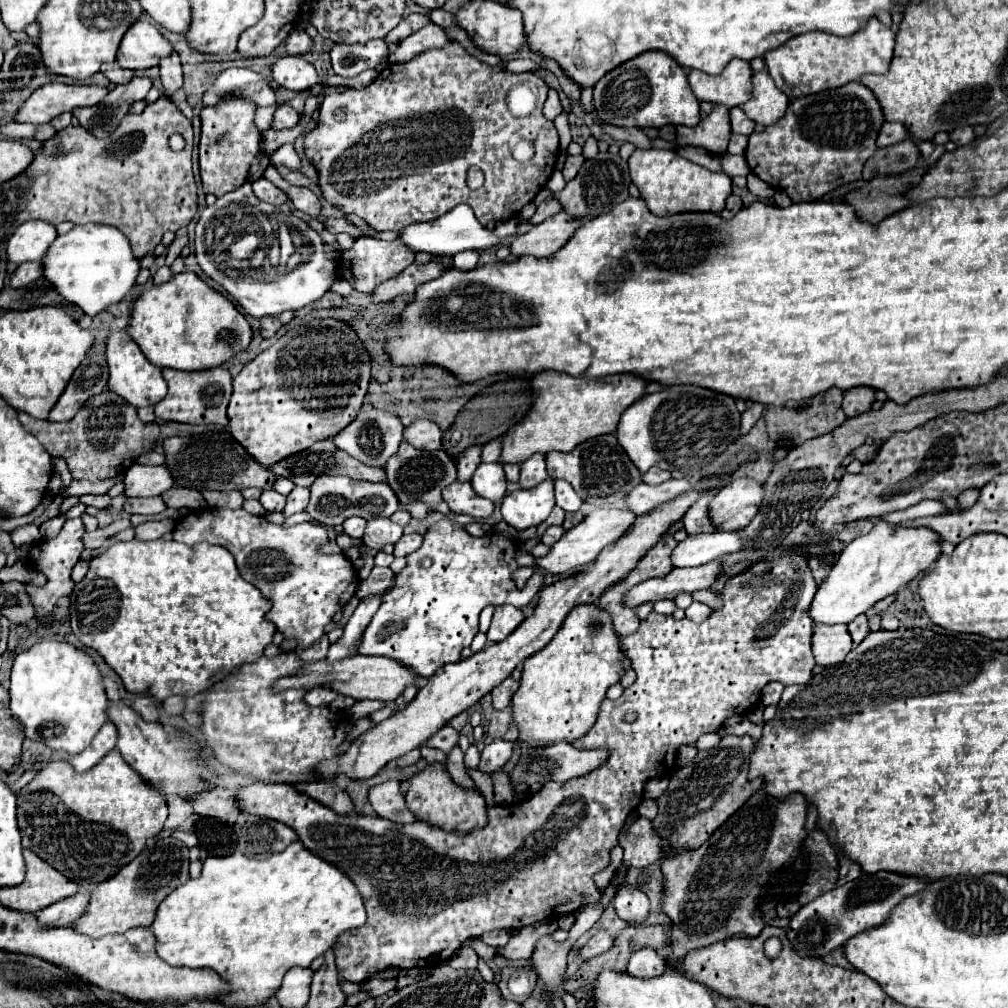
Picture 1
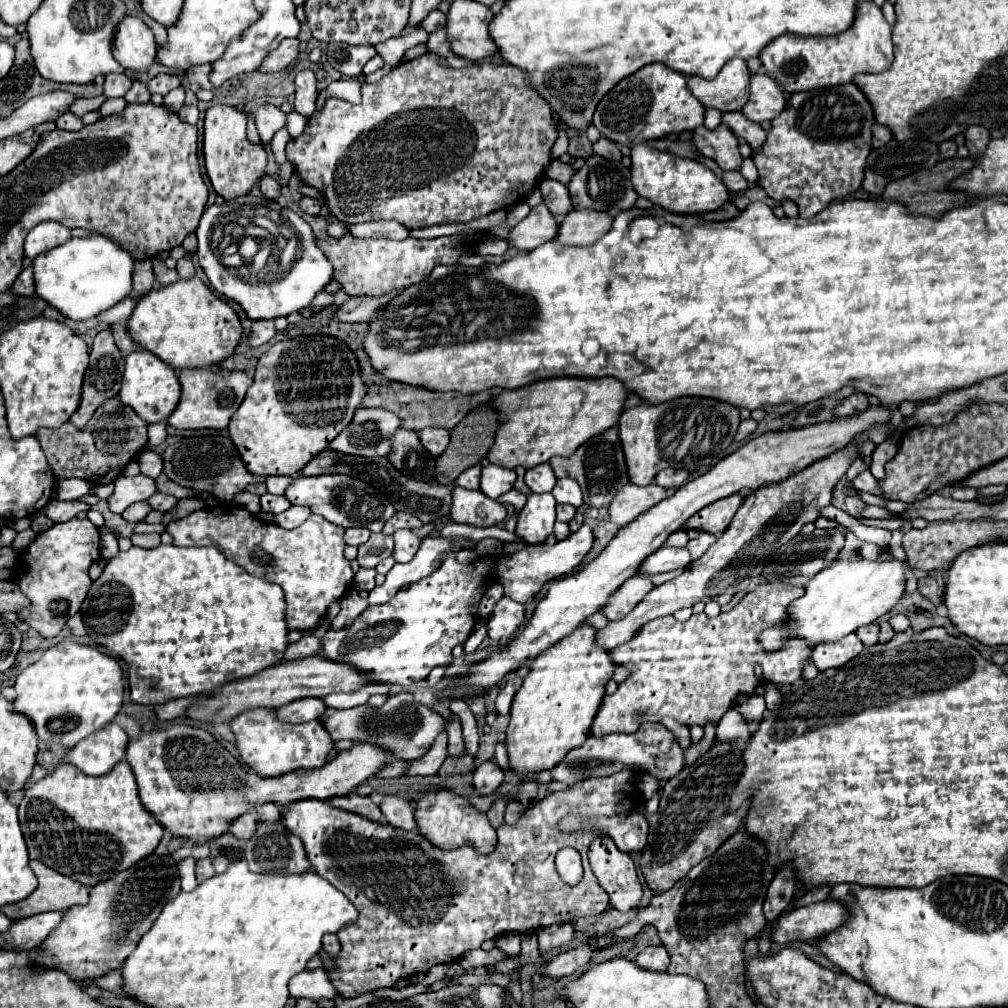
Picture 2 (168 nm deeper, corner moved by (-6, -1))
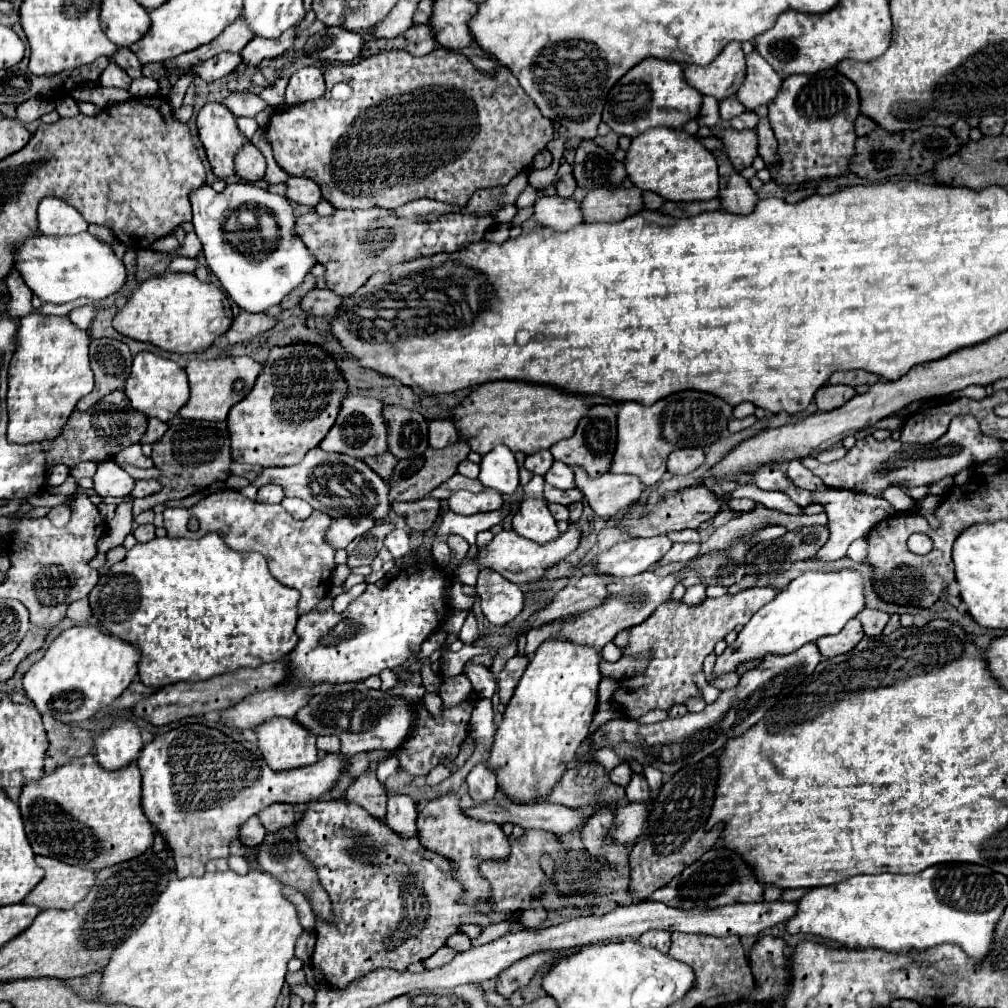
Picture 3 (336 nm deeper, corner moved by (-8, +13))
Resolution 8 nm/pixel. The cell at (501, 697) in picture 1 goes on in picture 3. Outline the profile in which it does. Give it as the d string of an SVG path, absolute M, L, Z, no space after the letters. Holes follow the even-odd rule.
M515 656L511 658L505 668L501 670L499 674L499 682L497 682L497 692L499 692L499 698L501 698L501 704L507 704L513 696L513 690L519 682L519 678L523 676L525 668L529 664L529 658L527 656Z

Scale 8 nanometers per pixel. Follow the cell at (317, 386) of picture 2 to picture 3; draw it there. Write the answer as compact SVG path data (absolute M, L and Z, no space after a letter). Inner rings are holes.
M309 342L273 346L251 394L229 410L231 456L235 462L263 468L297 464L327 436L345 396L347 380L323 346Z

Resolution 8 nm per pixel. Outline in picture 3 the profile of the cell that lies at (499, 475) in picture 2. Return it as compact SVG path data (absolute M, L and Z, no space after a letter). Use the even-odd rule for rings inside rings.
M495 446L481 460L479 482L501 494L513 494L519 486L519 468L507 446Z

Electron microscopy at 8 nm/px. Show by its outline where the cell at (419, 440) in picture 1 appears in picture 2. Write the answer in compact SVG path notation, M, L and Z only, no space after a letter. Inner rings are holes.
M425 428L419 432L421 444L429 450L431 456L441 456L449 444L449 430L445 428Z

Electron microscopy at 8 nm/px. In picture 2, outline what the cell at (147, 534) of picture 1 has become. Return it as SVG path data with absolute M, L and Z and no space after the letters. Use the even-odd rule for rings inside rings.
M133 534L131 536L131 542L133 546L139 546L139 548L157 548L161 544L159 540L159 534Z

